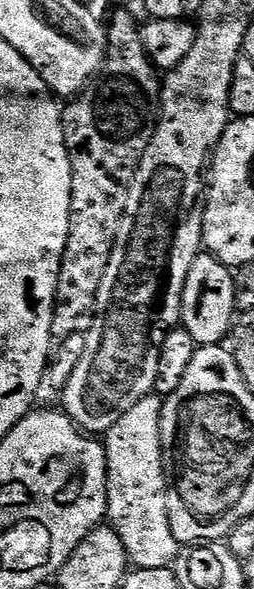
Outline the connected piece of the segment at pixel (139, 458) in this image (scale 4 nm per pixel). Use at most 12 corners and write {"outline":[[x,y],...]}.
{"outline":[[112,447],[107,520],[136,569],[170,567],[164,448]]}

